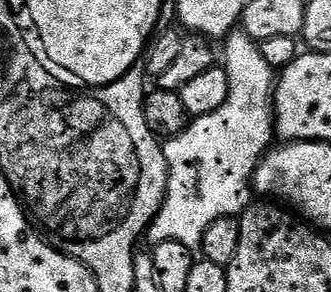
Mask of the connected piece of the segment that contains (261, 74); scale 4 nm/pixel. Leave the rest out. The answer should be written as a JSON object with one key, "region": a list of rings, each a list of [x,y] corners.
{"region":[[[242,29],[231,31],[228,38],[223,40],[222,47],[222,66],[226,77],[230,77],[230,93],[226,93],[222,109],[214,109],[214,113],[206,113],[206,117],[192,119],[182,134],[171,136],[163,144],[168,162],[168,190],[164,192],[164,204],[160,212],[147,229],[146,239],[150,241],[149,244],[178,241],[189,249],[199,248],[202,237],[206,237],[206,229],[210,229],[214,221],[238,217],[253,202],[256,166],[274,143],[272,96],[278,75],[262,58],[259,43]]]}

